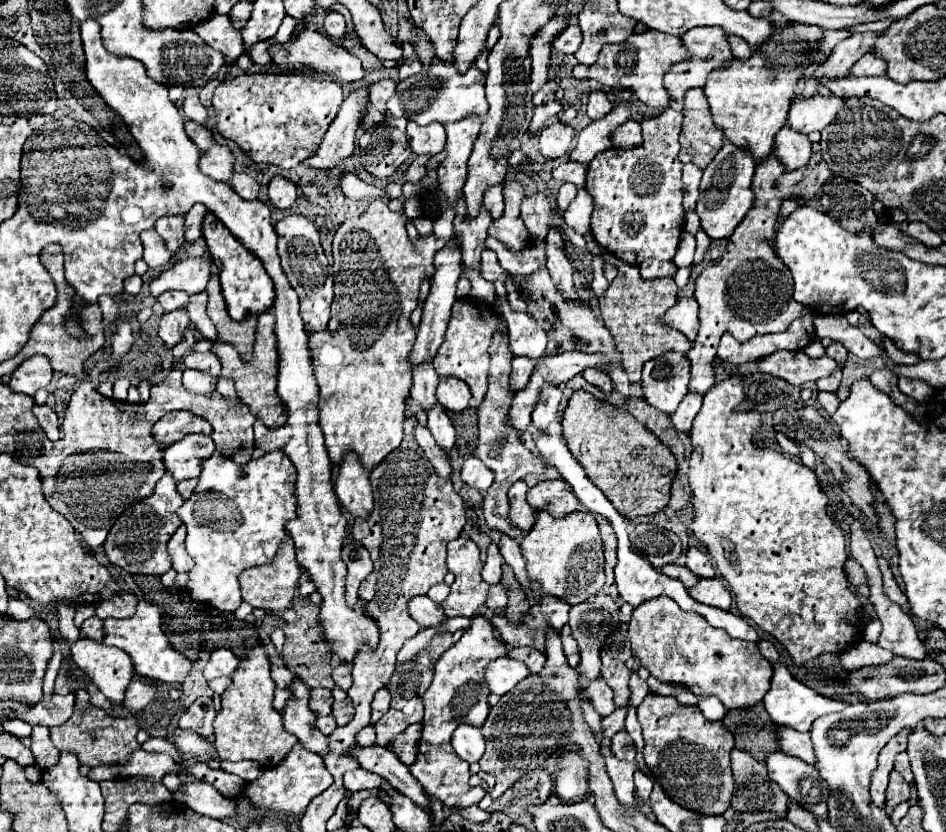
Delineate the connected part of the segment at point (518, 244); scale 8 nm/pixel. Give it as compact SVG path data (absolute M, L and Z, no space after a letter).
M506 179L504 213L500 219L494 219L492 227L488 229L488 235L500 239L510 251L522 251L530 239L528 229L520 219L520 201L524 197L526 197L524 187L514 179Z

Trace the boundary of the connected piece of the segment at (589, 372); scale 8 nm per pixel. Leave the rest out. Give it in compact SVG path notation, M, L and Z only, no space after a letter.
M586 369L586 371L582 373L582 377L584 377L590 385L602 389L604 393L610 393L610 391L612 391L612 381L610 381L610 377L608 377L604 371L600 371L600 369Z

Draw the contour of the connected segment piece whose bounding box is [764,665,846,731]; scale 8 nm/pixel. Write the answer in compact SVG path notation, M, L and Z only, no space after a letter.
M774 665L774 677L772 677L772 687L764 697L764 707L768 711L768 715L778 723L778 725L786 725L792 727L796 731L810 731L812 723L826 715L826 713L834 713L834 711L842 711L846 707L846 701L842 699L830 699L824 695L818 695L814 689L806 687L804 683L796 681L790 671L784 665Z

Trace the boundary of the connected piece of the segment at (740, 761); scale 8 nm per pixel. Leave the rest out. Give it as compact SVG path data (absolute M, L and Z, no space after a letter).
M734 749L732 751L732 775L734 775L734 811L774 811L778 815L786 813L788 797L784 791L768 777L766 763L756 761L750 753Z

